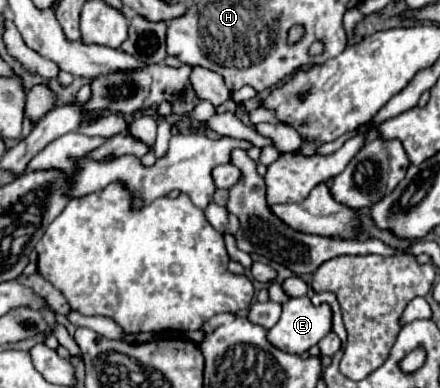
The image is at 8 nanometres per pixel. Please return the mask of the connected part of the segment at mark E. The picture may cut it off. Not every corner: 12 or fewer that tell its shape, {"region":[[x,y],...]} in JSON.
{"region":[[308,296],[282,304],[268,330],[276,348],[302,354],[332,328],[328,304]]}

